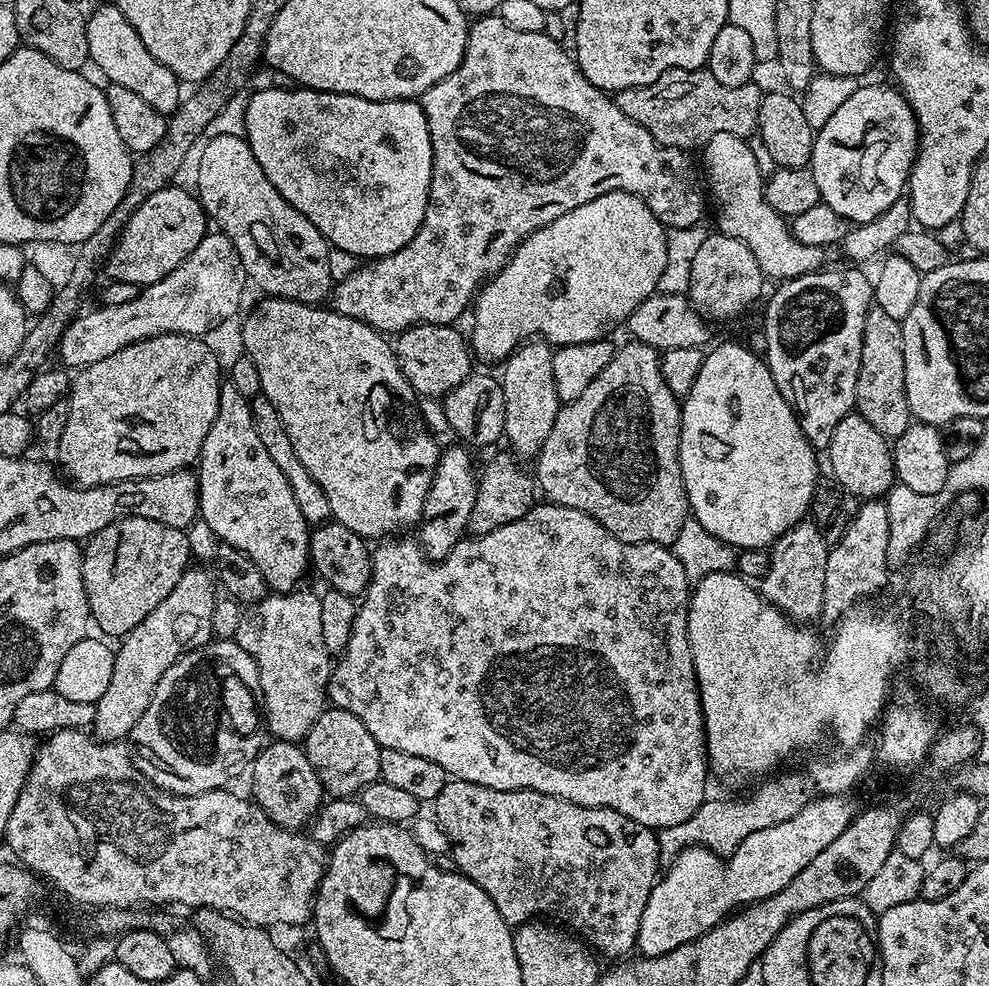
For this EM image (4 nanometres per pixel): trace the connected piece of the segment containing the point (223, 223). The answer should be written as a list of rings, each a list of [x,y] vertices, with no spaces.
[[[210,137],[203,144],[196,164],[194,192],[207,219],[211,223],[213,220],[215,227],[234,244],[249,283],[275,299],[321,303],[334,282],[328,272],[330,245],[324,235],[278,194],[245,137]]]

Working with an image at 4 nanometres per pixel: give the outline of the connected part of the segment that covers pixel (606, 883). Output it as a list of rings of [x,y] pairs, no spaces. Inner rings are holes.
[[[455,778],[449,779],[442,794],[438,794],[438,798],[434,801],[434,808],[436,808],[436,820],[440,823],[441,830],[448,835],[448,840],[452,843],[452,860],[457,864],[453,865],[458,869],[460,875],[470,878],[470,882],[474,882],[479,888],[486,890],[486,894],[494,902],[494,906],[498,906],[498,914],[502,914],[502,918],[508,925],[519,926],[528,921],[535,921],[537,918],[553,916],[554,919],[569,924],[573,929],[568,928],[581,941],[591,945],[597,953],[600,951],[605,952],[608,956],[616,956],[612,958],[624,958],[631,953],[628,951],[633,951],[636,948],[638,926],[642,922],[642,910],[646,910],[646,902],[662,872],[662,864],[660,868],[660,863],[662,863],[660,837],[653,829],[642,826],[642,822],[634,822],[634,818],[626,818],[626,814],[616,812],[612,808],[582,806],[534,790],[494,790],[490,786],[478,786],[474,782]]]

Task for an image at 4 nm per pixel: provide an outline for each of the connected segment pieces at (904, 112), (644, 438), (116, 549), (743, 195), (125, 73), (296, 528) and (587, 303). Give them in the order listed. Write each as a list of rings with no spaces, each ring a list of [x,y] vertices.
[[[865,83],[859,86],[816,132],[810,167],[814,182],[818,182],[821,201],[828,204],[830,210],[842,214],[842,218],[853,225],[865,224],[878,218],[882,210],[886,210],[895,200],[905,195],[919,143],[920,130],[916,127],[916,115],[903,92],[892,86],[887,88],[884,84]]]
[[[632,338],[627,342],[629,344],[624,344],[621,348],[619,345],[613,351],[610,362],[606,362],[602,374],[598,374],[598,378],[594,378],[594,382],[590,382],[590,386],[586,386],[586,391],[579,398],[574,398],[574,402],[561,407],[560,413],[554,418],[554,426],[550,426],[550,434],[546,434],[539,456],[535,457],[534,479],[539,491],[543,495],[545,492],[548,495],[545,497],[551,503],[561,504],[567,508],[582,510],[586,514],[590,514],[590,518],[597,520],[602,527],[610,530],[610,534],[614,534],[614,538],[618,538],[622,542],[672,546],[675,539],[678,538],[679,531],[682,530],[683,523],[690,517],[688,495],[680,469],[680,410],[682,404],[677,396],[670,394],[670,386],[666,384],[666,378],[662,376],[662,370],[660,369],[661,353],[657,349],[643,344],[641,340]]]
[[[124,516],[120,520],[110,522],[110,526],[102,526],[83,545],[84,561],[82,562],[82,582],[88,599],[88,611],[91,619],[105,632],[103,635],[127,637],[134,626],[138,626],[178,586],[178,578],[188,571],[190,561],[188,555],[192,548],[188,545],[189,533],[182,528],[165,526],[162,522],[154,522],[150,518]]]
[[[722,131],[714,134],[702,149],[702,155],[706,162],[706,186],[712,203],[714,202],[714,214],[716,216],[717,231],[724,236],[738,238],[754,254],[755,261],[759,268],[764,272],[767,279],[776,279],[776,282],[792,280],[794,277],[800,277],[804,273],[821,271],[826,265],[825,247],[808,246],[798,241],[792,236],[791,227],[787,219],[778,215],[768,202],[766,202],[764,186],[765,177],[758,170],[756,156],[748,146],[748,140],[738,135],[729,134]]]
[[[115,2],[100,4],[93,10],[92,16],[87,17],[86,42],[88,43],[88,59],[105,76],[108,84],[126,86],[133,94],[138,94],[154,110],[171,114],[182,103],[182,82],[173,72],[166,70],[150,50],[146,50],[142,38],[138,38],[138,30],[126,22],[126,14],[118,10]]]
[[[231,382],[221,383],[218,414],[214,418],[214,426],[210,426],[210,434],[206,434],[206,442],[200,451],[198,461],[198,516],[202,524],[204,520],[205,526],[217,536],[217,541],[234,546],[238,552],[244,552],[252,559],[254,566],[258,568],[262,578],[273,593],[283,594],[293,591],[299,585],[296,583],[303,578],[304,571],[309,571],[308,537],[310,535],[310,526],[306,522],[306,518],[302,518],[298,505],[294,502],[294,490],[290,490],[290,482],[286,482],[286,477],[282,475],[282,470],[278,470],[278,466],[270,458],[270,454],[266,454],[266,446],[262,446],[262,442],[259,440],[258,430],[254,430],[254,418],[252,417],[252,406],[249,397],[238,394],[238,386],[234,386]]]
[[[628,192],[602,194],[529,234],[477,291],[470,308],[471,351],[479,359],[481,356],[484,360],[504,362],[521,344],[533,338],[552,346],[605,339],[612,334],[608,332],[614,331],[619,324],[621,327],[628,315],[657,291],[658,280],[666,266],[667,235],[660,219]]]

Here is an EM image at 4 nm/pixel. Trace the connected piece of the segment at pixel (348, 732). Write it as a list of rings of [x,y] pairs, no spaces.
[[[325,707],[305,734],[302,747],[329,797],[355,797],[363,788],[370,786],[370,782],[380,779],[381,747],[370,730],[366,730],[366,726],[362,726],[362,722],[346,708]]]

